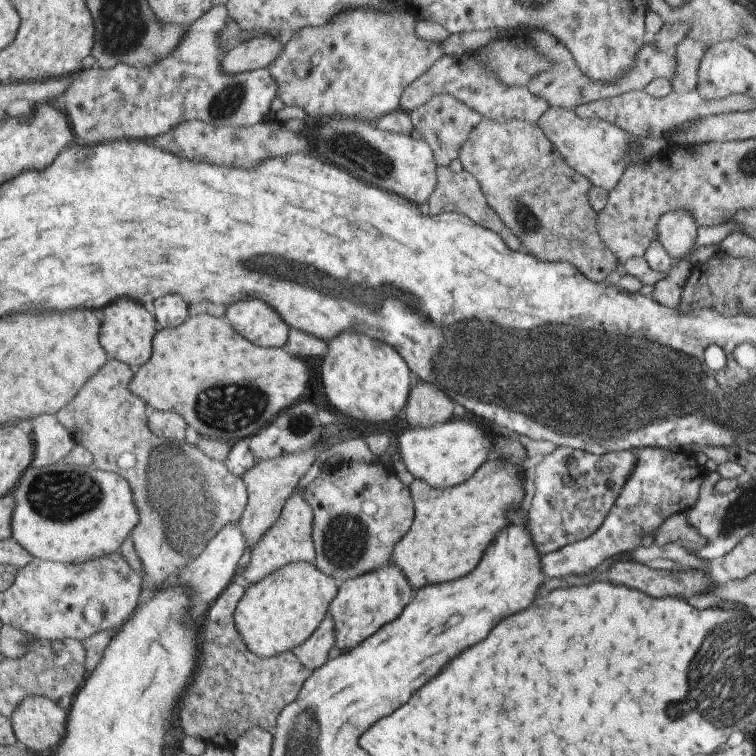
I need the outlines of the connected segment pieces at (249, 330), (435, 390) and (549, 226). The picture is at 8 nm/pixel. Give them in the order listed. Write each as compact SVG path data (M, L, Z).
M261 298L239 300L239 302L231 304L231 306L227 306L225 316L233 322L233 326L237 328L239 334L247 336L249 340L257 340L257 344L277 346L277 348L287 348L287 344L289 344L289 334L291 334L289 322L269 302L265 302Z
M415 378L409 404L403 408L403 416L413 428L433 428L453 420L459 414L455 404L457 402L453 402L453 398L441 386Z
M485 118L485 122L475 128L469 144L465 144L459 160L465 164L467 172L477 176L483 194L487 196L487 204L499 214L503 224L513 232L513 236L519 238L521 246L531 256L543 262L571 262L585 278L593 278L595 282L611 280L611 270L617 264L623 264L609 252L597 234L597 212L591 208L587 198L591 182L563 162L563 156L555 150L537 124L521 120L493 122Z

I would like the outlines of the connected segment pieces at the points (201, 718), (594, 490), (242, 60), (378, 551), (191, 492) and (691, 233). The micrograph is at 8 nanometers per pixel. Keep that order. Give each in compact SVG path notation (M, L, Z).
M235 580L207 610L207 620L199 636L203 662L181 706L183 732L187 736L201 738L203 742L207 742L207 746L227 746L233 750L239 738L253 728L263 728L275 734L281 712L297 702L301 690L315 674L297 658L295 652L287 652L275 658L261 658L249 650L235 622L235 612L245 592L247 586Z
M555 448L543 458L539 466L527 472L525 486L533 488L531 492L525 488L521 510L525 530L529 532L539 556L581 542L601 528L623 484L627 478L631 478L639 454L641 450L625 450L597 456L589 452L575 452L573 448Z
M261 36L227 52L225 60L221 62L221 68L229 76L257 72L269 68L285 52L285 48L287 46L281 46L277 38Z
M341 462L339 466L325 470L319 474L305 490L305 500L315 512L315 546L317 546L317 568L321 572L337 578L337 582L347 582L359 578L371 570L381 566L389 566L393 562L397 544L409 534L417 520L417 506L413 500L411 486L405 486L393 468L385 464L369 464L369 462Z
M109 360L109 364L101 368L95 378L91 378L91 384L85 384L77 400L73 400L73 404L63 408L57 416L61 424L69 432L73 432L75 440L93 452L95 468L117 472L131 482L133 498L141 512L141 524L133 530L131 538L143 560L143 590L149 590L155 596L157 592L173 586L179 580L181 572L185 572L185 568L189 568L189 564L193 564L205 552L205 548L219 536L219 532L223 532L229 524L243 520L245 510L249 508L251 494L247 482L235 476L229 470L229 464L207 456L199 446L189 444L189 440L175 442L151 430L147 418L147 402L131 388L135 372L137 370L127 362Z
M683 208L667 212L657 220L657 240L665 246L673 260L689 252L691 244L695 242L695 230L695 218Z

